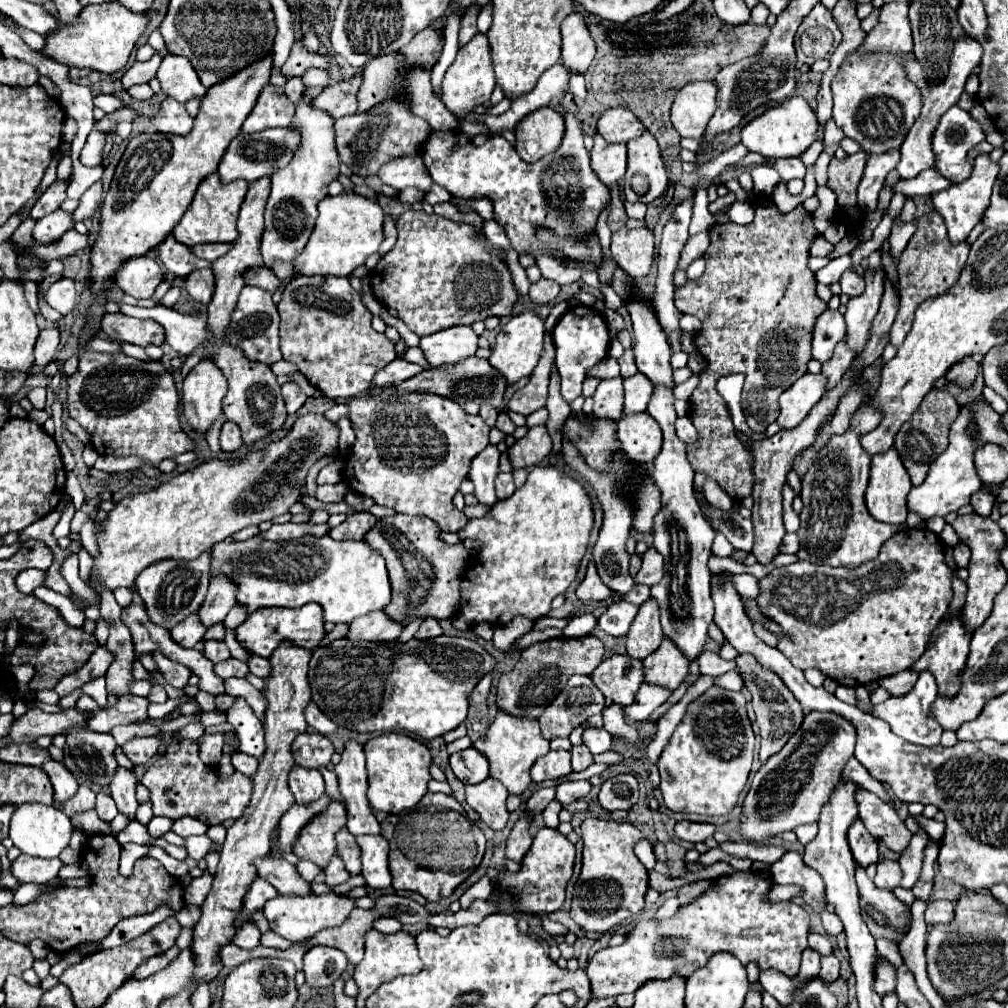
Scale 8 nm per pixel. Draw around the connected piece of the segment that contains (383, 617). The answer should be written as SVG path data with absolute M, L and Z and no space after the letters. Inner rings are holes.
M377 610L373 614L355 618L353 622L349 622L349 632L345 638L357 642L391 642L397 640L401 634L403 626L393 622L383 610Z

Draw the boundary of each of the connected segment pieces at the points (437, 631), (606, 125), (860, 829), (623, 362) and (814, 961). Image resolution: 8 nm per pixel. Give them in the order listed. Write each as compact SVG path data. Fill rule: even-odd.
M425 618L425 620L421 622L415 638L417 638L417 640L429 640L429 638L435 638L435 636L441 636L441 634L443 634L443 630L441 630L439 622L437 622L435 618Z
M607 108L597 122L597 132L607 142L629 142L645 132L645 126L627 108Z
M855 820L853 826L849 828L849 846L851 846L851 852L853 852L853 858L859 866L867 868L869 864L877 864L879 860L879 844L877 840L867 832L867 828L863 826L861 820Z
M625 350L625 354L619 358L619 366L621 366L621 376L629 378L637 374L637 366L633 360L633 350Z
M807 948L805 954L803 954L803 962L801 962L801 970L799 970L799 984L797 984L797 988L799 988L799 986L805 986L803 982L805 982L805 980L809 982L809 978L813 978L813 976L817 976L817 974L819 974L819 954L817 954L815 950Z

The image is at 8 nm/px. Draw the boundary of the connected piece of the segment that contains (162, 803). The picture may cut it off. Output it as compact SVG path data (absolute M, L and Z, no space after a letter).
M181 738L171 740L163 756L147 768L141 784L151 792L155 816L165 816L171 820L191 816L209 826L223 824L225 820L237 820L245 812L245 806L249 806L253 792L253 782L249 776L237 770L231 776L221 776L215 766L203 764L199 758L198 742Z

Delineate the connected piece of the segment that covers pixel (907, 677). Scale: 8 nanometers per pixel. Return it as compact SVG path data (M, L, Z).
M907 670L907 672L901 672L901 674L893 674L889 678L881 678L879 684L885 690L889 690L893 696L903 696L905 692L909 692L915 686L917 678L919 678L919 674L913 674L913 672Z

